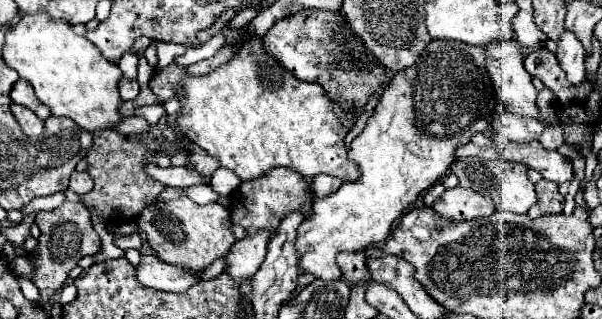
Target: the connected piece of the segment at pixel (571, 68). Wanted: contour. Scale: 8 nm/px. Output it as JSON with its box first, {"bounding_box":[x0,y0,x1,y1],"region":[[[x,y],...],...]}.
{"bounding_box":[555,31,585,85],"region":[[[565,31],[563,37],[559,37],[555,55],[563,71],[567,73],[567,79],[573,85],[579,85],[585,81],[585,49],[571,31]]]}

